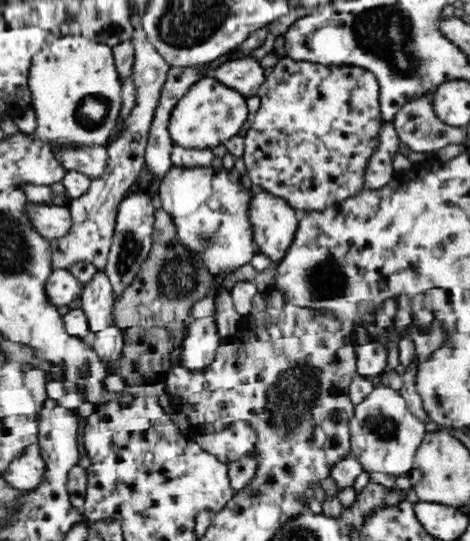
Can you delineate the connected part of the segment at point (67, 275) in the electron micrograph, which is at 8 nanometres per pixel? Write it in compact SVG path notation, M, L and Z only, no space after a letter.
M54 269L46 282L46 295L50 303L66 310L66 307L81 296L83 284L68 269Z

